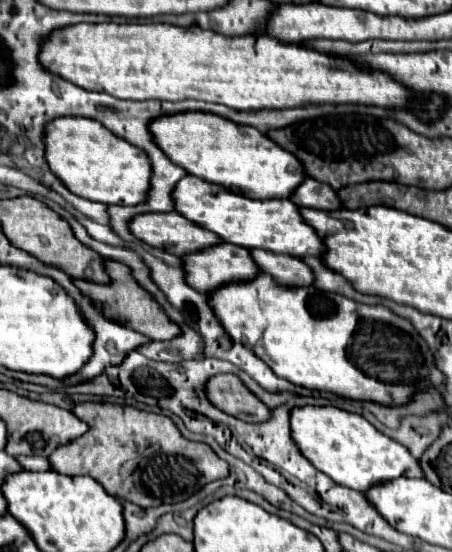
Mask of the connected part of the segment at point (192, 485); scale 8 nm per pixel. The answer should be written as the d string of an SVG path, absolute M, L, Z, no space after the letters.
M109 402L77 404L73 414L89 424L89 432L67 446L59 446L49 456L51 468L69 476L93 476L109 494L141 508L187 500L205 484L229 476L229 464L225 460L207 444L183 438L175 422L167 416Z

